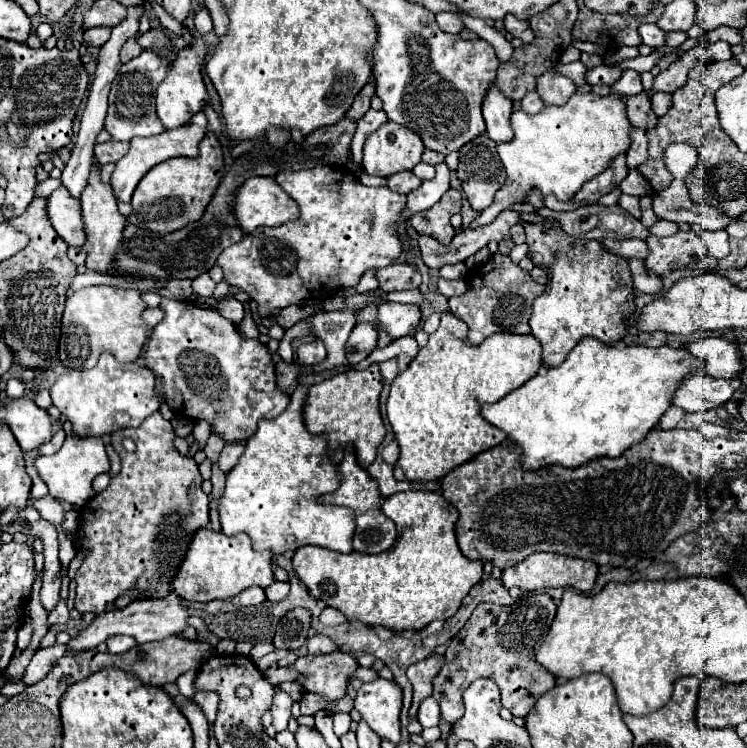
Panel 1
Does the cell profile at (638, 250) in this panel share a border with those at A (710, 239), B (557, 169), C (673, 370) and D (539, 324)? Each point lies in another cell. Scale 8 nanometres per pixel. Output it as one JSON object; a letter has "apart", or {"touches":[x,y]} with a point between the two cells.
{"A":"apart","B":"apart","C":"apart","D":{"touches":[612,253]}}

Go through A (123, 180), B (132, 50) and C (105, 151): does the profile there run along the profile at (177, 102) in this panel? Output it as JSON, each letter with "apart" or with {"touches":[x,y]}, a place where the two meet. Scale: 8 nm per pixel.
{"A":{"touches":[185,123]},"B":"apart","C":"apart"}

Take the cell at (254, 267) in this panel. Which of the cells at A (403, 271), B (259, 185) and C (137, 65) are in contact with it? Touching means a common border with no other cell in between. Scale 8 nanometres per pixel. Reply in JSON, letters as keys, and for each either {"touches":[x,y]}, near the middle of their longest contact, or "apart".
{"A":{"touches":[384,266]},"B":{"touches":[287,221]},"C":"apart"}

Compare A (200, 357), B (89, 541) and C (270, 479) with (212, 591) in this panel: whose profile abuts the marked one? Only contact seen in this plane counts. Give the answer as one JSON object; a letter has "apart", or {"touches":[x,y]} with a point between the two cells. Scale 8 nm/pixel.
{"A":"apart","B":{"touches":[184,555]},"C":{"touches":[249,538]}}

